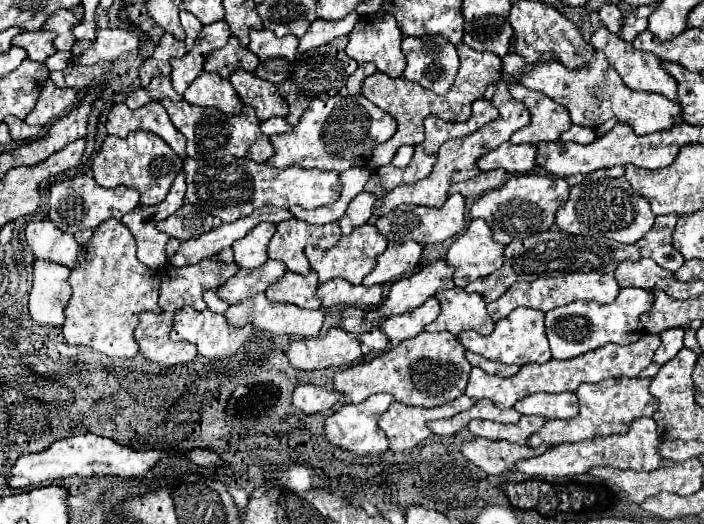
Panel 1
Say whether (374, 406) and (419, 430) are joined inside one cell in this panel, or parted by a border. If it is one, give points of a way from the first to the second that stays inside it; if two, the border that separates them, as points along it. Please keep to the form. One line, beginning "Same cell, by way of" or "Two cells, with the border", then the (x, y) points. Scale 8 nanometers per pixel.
Two cells, with the border (388, 450), (387, 436), (379, 427), (378, 422), (381, 415), (396, 402)

